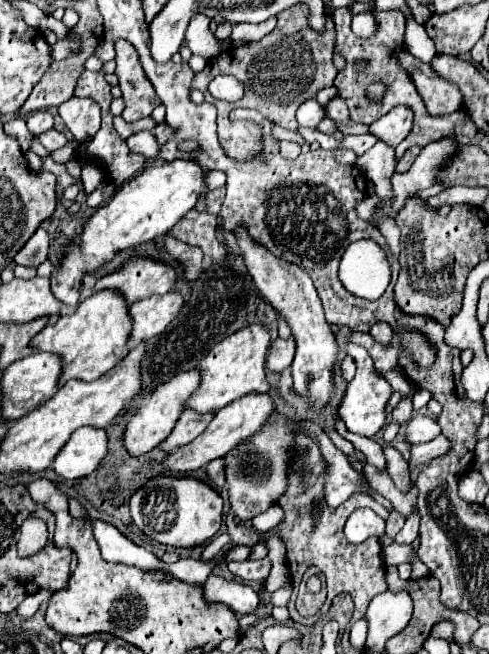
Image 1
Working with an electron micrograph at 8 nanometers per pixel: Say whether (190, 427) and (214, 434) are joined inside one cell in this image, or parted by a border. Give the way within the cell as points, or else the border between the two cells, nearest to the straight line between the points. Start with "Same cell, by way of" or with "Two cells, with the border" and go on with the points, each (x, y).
Two cells, with the border (167, 453), (193, 442), (206, 430), (208, 424), (214, 419), (215, 413)

